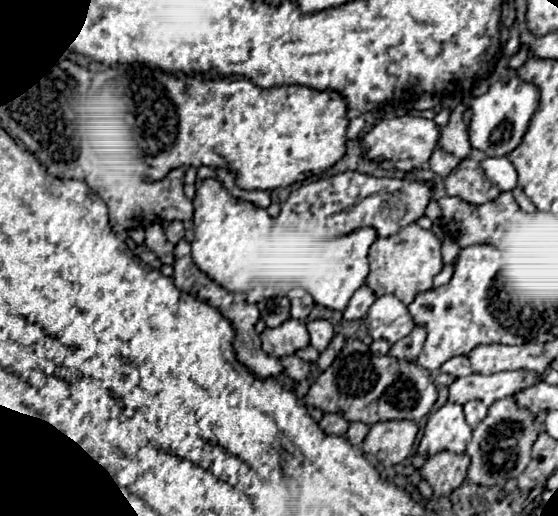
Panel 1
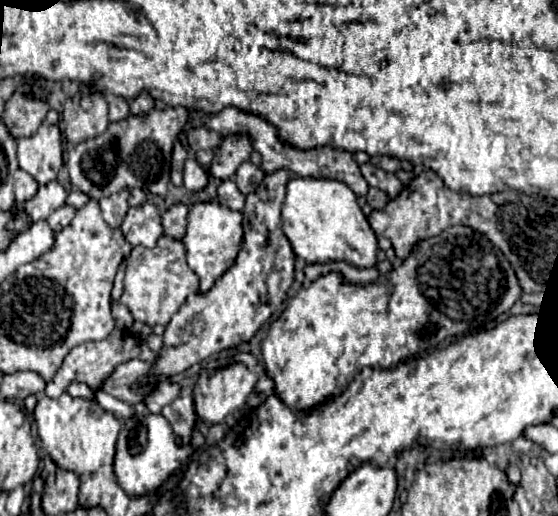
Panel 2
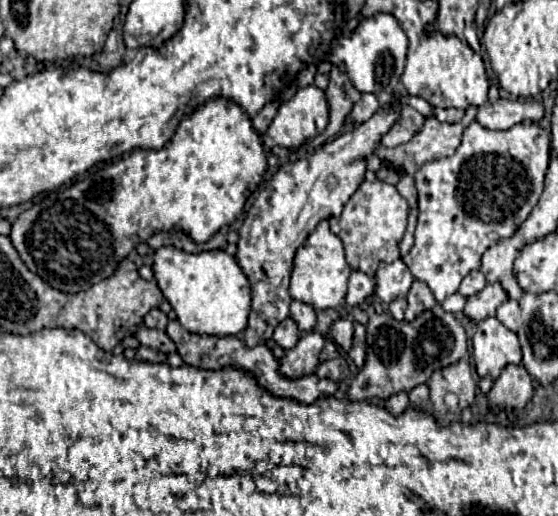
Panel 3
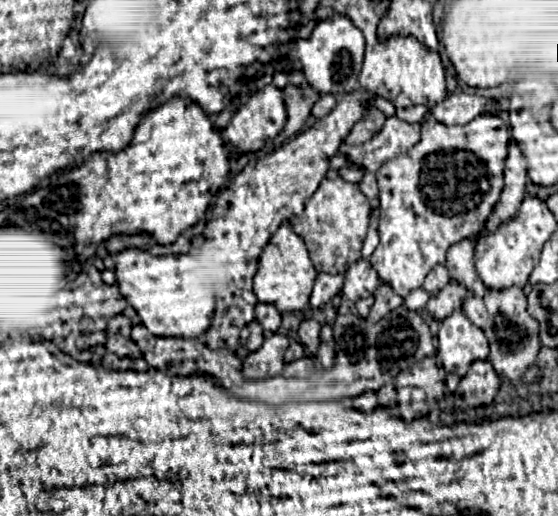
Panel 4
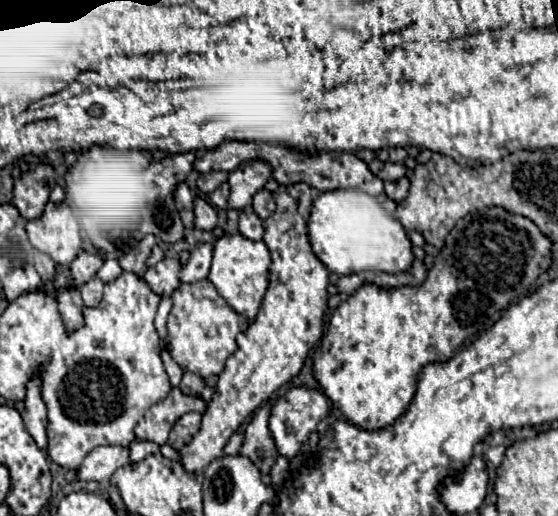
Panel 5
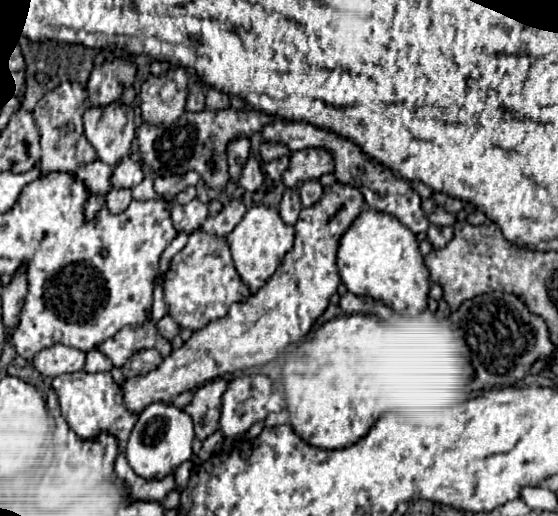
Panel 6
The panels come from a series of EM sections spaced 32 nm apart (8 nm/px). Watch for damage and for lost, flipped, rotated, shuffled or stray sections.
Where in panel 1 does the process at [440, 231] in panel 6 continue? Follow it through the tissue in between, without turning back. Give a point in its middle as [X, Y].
[175, 232]

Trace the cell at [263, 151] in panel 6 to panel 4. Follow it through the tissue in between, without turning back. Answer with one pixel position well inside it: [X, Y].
[302, 369]

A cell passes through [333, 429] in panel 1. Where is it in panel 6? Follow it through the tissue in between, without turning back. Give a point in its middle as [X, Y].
[216, 99]

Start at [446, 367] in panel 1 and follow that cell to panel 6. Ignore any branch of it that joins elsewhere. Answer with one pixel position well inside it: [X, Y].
[117, 199]

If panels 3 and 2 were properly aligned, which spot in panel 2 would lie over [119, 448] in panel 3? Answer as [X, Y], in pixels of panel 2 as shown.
[421, 70]

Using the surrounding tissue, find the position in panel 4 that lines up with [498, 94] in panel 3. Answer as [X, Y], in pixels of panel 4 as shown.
[456, 88]

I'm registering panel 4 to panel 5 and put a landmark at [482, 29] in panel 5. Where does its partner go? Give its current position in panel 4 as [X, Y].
[5, 470]

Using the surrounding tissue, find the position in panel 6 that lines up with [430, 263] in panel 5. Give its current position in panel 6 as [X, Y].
[437, 318]

